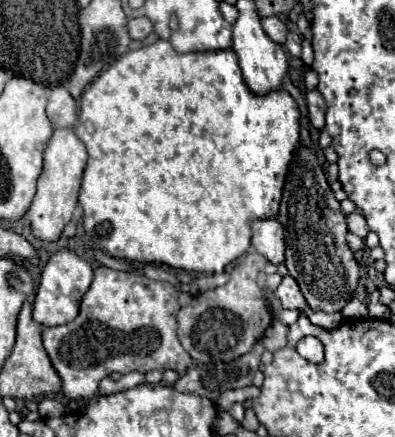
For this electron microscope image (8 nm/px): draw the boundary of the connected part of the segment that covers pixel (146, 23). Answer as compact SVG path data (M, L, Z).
M136 17L128 21L128 31L132 39L146 39L146 35L152 31L152 21L146 17Z

